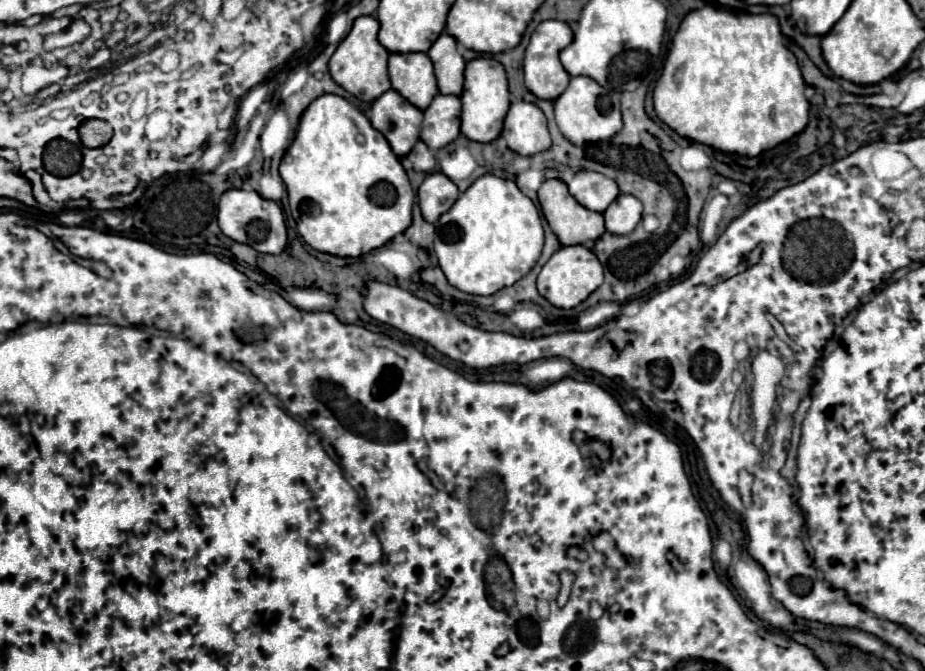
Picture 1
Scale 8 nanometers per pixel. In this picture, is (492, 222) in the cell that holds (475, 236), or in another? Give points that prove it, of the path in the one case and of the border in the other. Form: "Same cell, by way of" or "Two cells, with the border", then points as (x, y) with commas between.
Same cell, by way of (482, 227)

